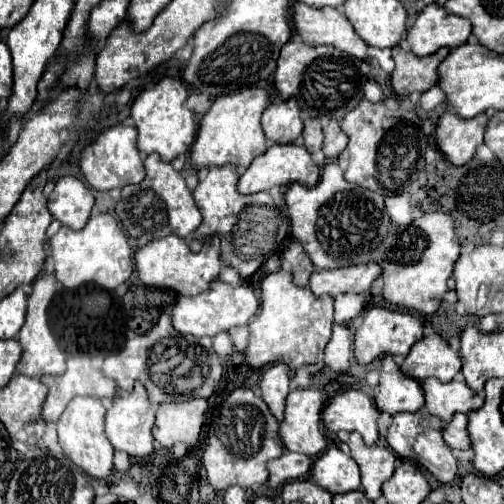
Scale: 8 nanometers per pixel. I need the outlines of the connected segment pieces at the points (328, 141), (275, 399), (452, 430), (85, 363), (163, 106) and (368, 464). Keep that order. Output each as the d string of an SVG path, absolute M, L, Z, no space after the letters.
M330 121L326 127L324 127L324 145L322 145L322 151L328 159L336 159L344 147L348 143L348 137L346 133L340 129L338 121Z
M276 363L276 365L268 367L266 373L262 375L260 391L262 391L262 399L270 407L272 415L278 419L278 423L282 423L284 403L286 403L286 397L288 397L288 391L290 391L290 371L288 371L288 367L284 363Z
M456 413L454 419L444 429L444 441L450 449L470 449L470 439L466 435L468 417L464 413Z
M68 357L68 369L60 377L42 377L40 381L48 387L48 397L42 405L42 419L56 423L66 409L68 401L76 395L90 395L96 399L112 399L116 385L102 375L102 371L90 365L88 357Z
M164 77L154 87L144 89L136 95L130 117L134 119L134 127L138 131L136 147L140 153L158 153L164 163L170 163L178 155L188 153L196 135L196 119L194 113L186 107L186 97L186 85L180 79L172 77Z
M350 433L348 437L348 447L350 447L350 457L358 463L360 473L362 473L362 489L364 495L374 501L382 495L380 487L384 479L392 477L396 469L396 455L388 447L380 445L364 445L362 437L358 433Z

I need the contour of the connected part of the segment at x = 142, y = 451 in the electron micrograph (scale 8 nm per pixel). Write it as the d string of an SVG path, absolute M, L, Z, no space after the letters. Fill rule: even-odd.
M138 381L134 385L134 391L128 395L122 395L118 399L114 399L112 409L106 413L106 437L112 443L112 447L116 451L124 451L130 457L146 457L152 453L152 425L154 425L154 409L156 405L152 405L148 401L146 389L144 385Z

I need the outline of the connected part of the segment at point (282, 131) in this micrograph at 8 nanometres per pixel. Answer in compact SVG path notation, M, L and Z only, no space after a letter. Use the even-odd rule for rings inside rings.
M295 97L272 103L262 113L262 129L268 145L292 143L302 135L302 117Z

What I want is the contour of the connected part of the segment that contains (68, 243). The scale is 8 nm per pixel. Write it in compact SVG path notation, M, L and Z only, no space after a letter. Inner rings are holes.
M98 213L88 219L86 227L80 231L72 231L68 227L60 227L56 235L50 237L50 257L54 259L54 277L66 289L78 289L86 283L94 283L106 291L114 291L118 285L128 281L134 271L132 249L116 219L108 213Z

